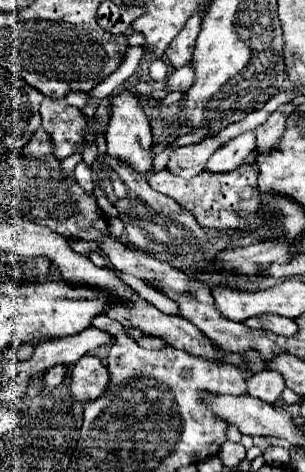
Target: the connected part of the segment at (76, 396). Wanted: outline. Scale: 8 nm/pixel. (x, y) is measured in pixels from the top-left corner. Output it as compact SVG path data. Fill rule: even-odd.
M84 355L66 377L72 399L78 403L90 403L104 395L110 385L110 371L96 355Z

